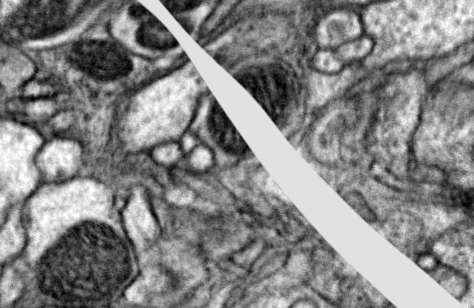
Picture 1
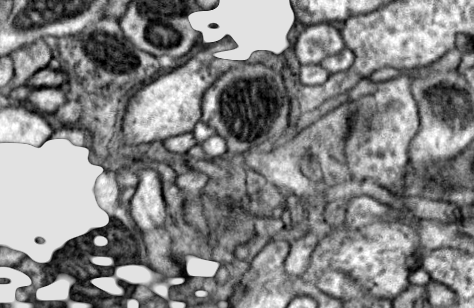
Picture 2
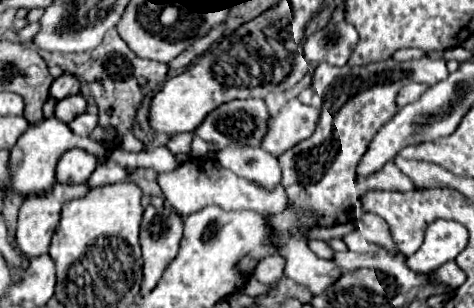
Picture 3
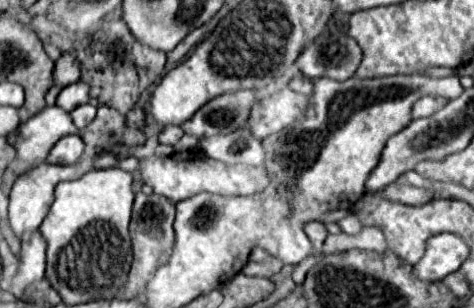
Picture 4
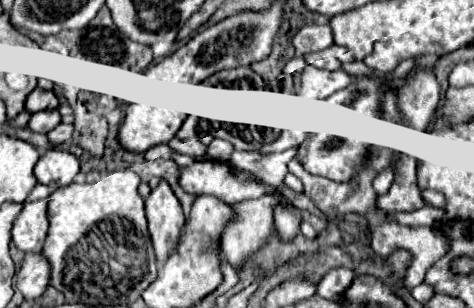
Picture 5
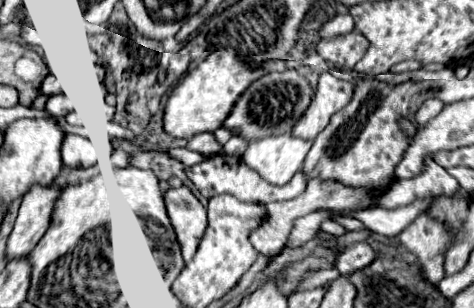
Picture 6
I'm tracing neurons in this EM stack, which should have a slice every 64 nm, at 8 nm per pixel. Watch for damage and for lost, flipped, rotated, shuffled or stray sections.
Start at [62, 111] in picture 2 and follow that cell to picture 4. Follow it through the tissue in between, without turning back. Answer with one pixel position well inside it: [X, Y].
[83, 116]

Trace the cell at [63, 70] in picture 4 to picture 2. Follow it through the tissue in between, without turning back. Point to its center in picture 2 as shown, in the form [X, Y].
[45, 78]

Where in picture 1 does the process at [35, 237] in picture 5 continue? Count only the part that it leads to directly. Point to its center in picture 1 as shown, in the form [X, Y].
[10, 241]

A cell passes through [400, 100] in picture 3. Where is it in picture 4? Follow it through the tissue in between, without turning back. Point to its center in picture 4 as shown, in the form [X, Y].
[429, 105]

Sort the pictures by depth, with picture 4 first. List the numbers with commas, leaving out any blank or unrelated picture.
4, 3, 6, 5, 1, 2

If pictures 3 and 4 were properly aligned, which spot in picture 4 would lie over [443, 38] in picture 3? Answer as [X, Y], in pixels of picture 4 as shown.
[456, 54]

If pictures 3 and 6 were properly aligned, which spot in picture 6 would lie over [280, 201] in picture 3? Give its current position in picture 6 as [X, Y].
[289, 189]

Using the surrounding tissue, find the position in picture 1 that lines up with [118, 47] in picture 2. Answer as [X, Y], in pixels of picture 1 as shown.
[106, 54]

